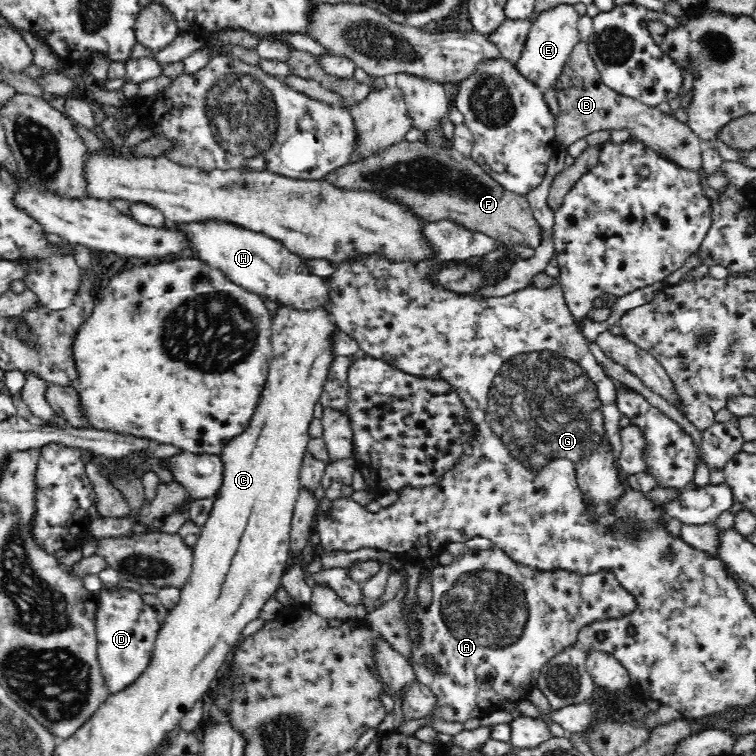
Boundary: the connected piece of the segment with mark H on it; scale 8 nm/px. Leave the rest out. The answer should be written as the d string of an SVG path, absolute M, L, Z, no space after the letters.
M211 218L180 222L174 226L186 239L189 250L198 252L198 258L221 270L230 280L250 292L260 293L278 304L285 301L285 304L294 304L298 308L329 302L327 281L311 273L303 257L266 233L256 233L233 221Z

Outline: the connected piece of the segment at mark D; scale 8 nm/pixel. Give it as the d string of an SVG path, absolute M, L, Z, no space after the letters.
M105 586L95 595L97 659L107 687L115 693L129 687L149 667L158 633L165 626L169 610L160 602L145 604L142 594L133 588Z

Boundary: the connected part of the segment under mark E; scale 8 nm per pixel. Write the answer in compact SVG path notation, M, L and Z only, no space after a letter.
M561 4L539 17L532 24L532 30L514 65L518 72L536 88L550 90L556 88L560 82L561 74L565 71L573 48L581 41L577 28L580 16L572 5Z

